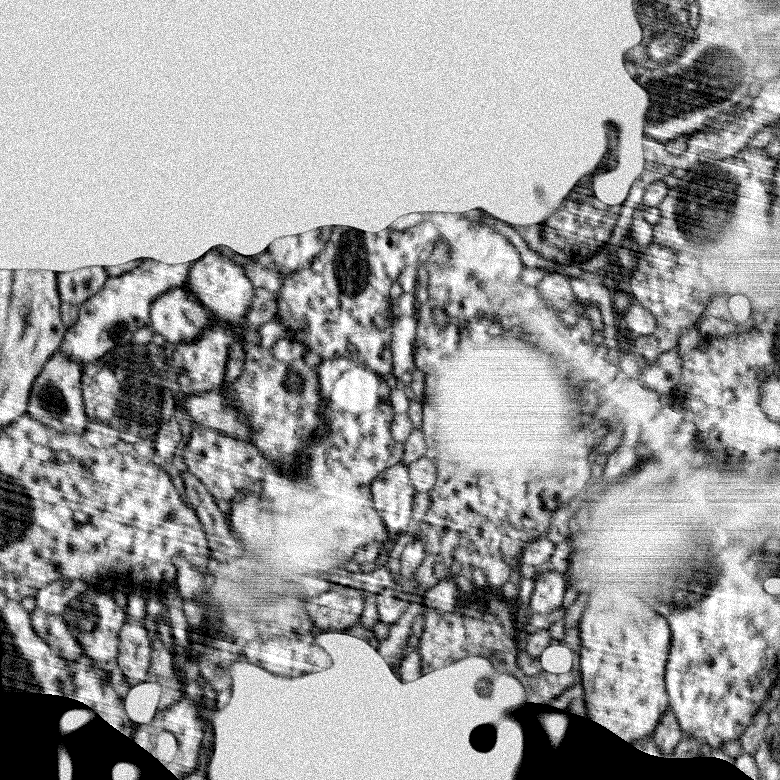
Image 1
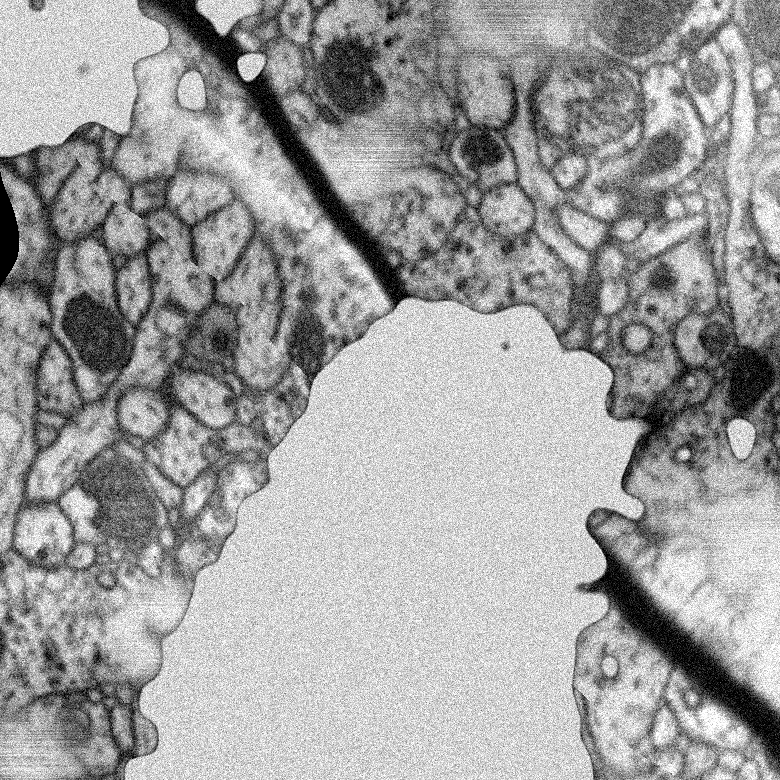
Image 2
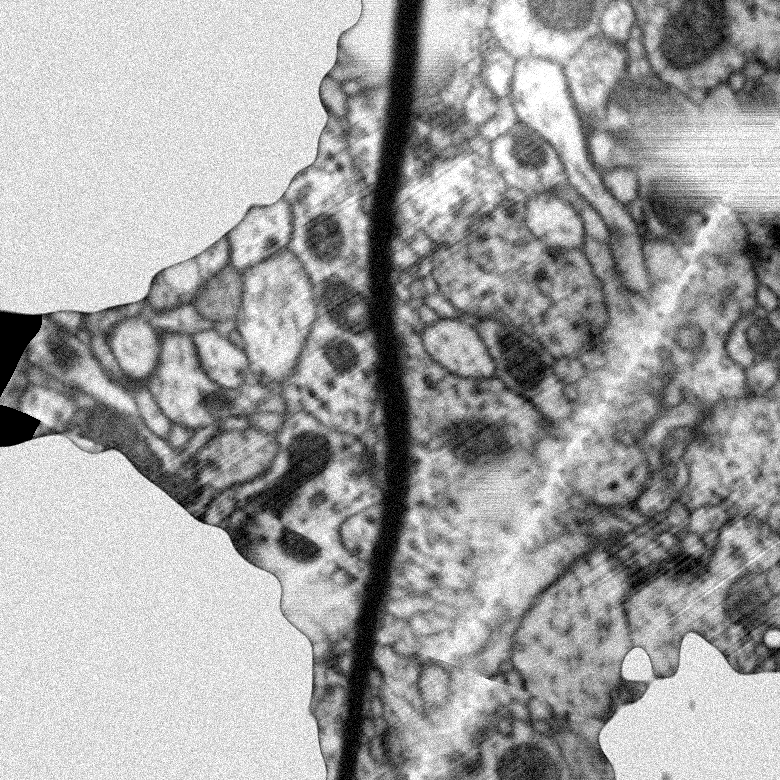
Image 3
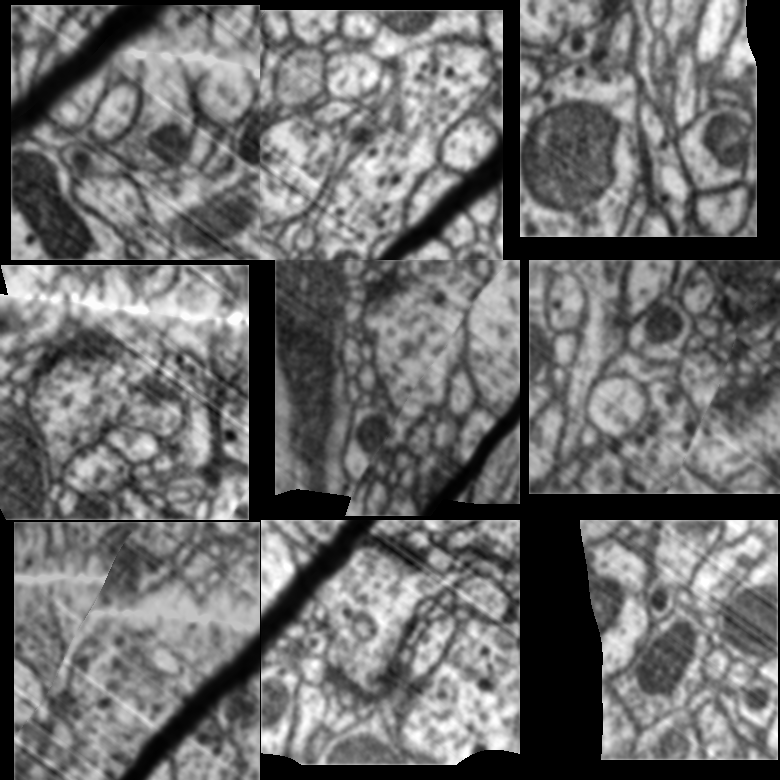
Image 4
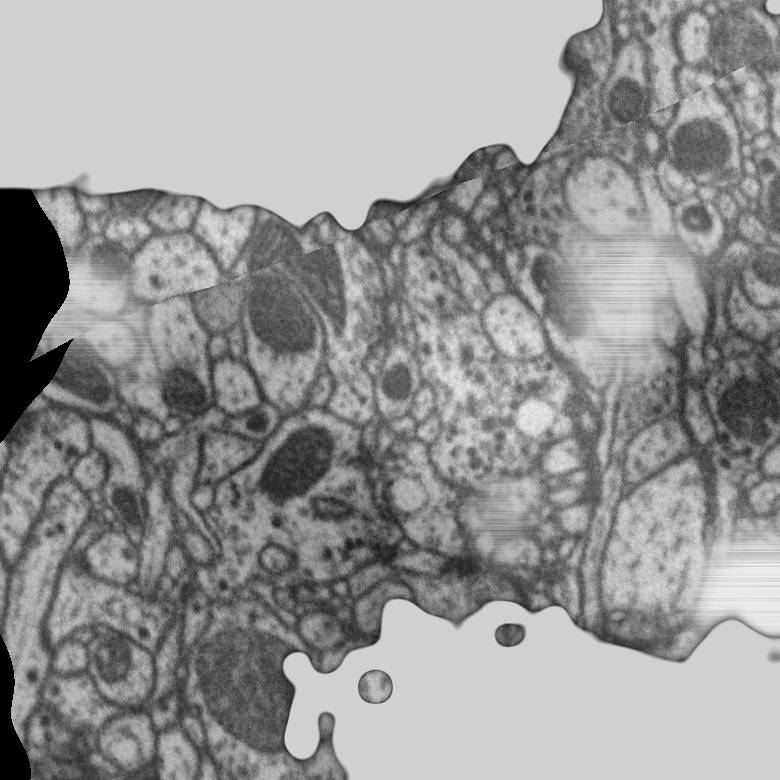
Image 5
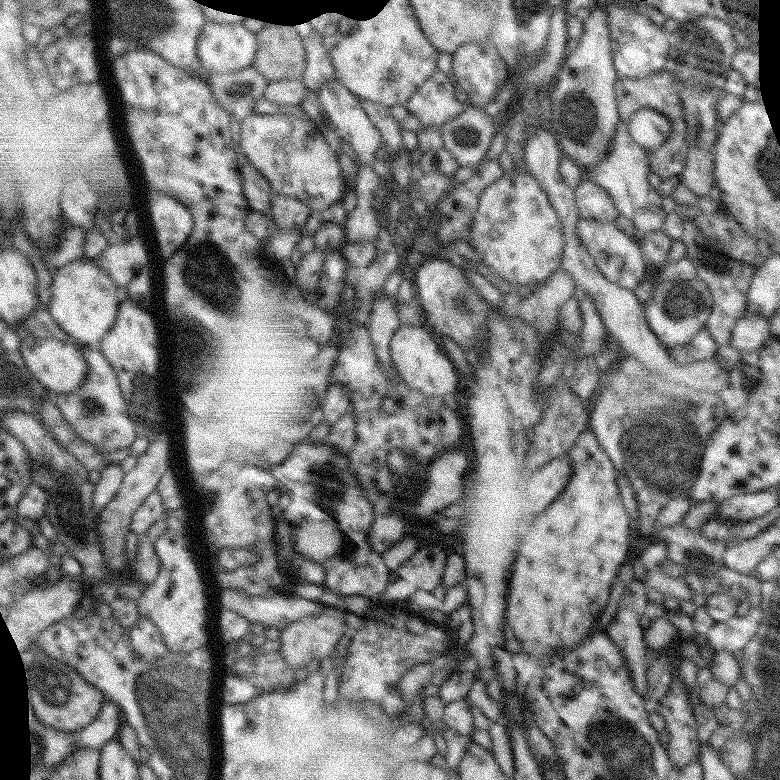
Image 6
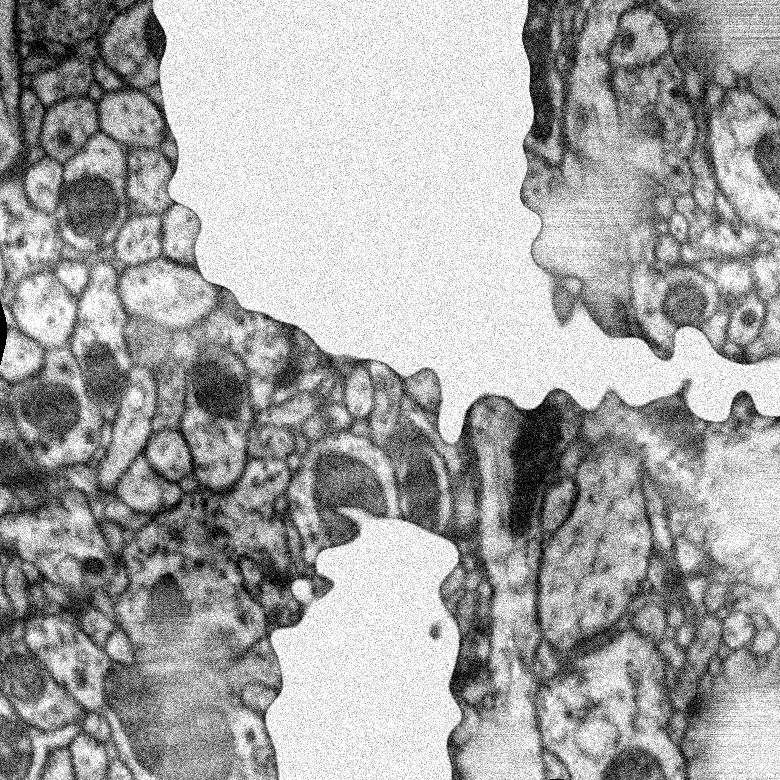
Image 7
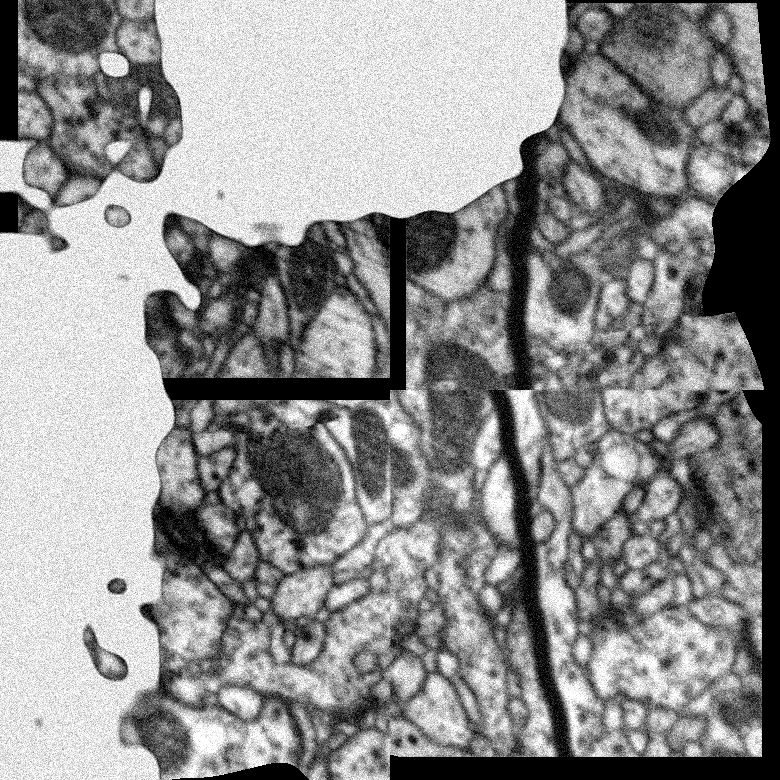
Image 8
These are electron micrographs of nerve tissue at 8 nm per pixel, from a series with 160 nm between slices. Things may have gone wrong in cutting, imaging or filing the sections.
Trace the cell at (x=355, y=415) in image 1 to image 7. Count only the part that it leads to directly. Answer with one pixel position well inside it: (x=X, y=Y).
(x=185, y=594)

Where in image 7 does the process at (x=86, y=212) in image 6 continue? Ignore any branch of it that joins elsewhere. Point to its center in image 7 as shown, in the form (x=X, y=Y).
(x=43, y=183)

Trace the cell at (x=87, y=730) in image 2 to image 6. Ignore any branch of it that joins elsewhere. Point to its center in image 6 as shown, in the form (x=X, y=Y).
(x=65, y=702)

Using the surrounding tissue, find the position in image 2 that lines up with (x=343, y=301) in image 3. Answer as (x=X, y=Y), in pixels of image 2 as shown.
(x=297, y=305)

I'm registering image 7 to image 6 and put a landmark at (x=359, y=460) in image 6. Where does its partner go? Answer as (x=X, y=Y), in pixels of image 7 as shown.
(x=386, y=479)

